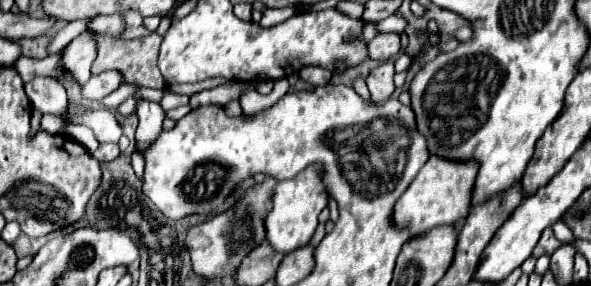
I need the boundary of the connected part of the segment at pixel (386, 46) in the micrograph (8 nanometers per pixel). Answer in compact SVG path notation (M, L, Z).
M379 33L373 41L367 45L369 57L375 61L387 61L395 55L401 53L401 43L399 43L399 33Z

